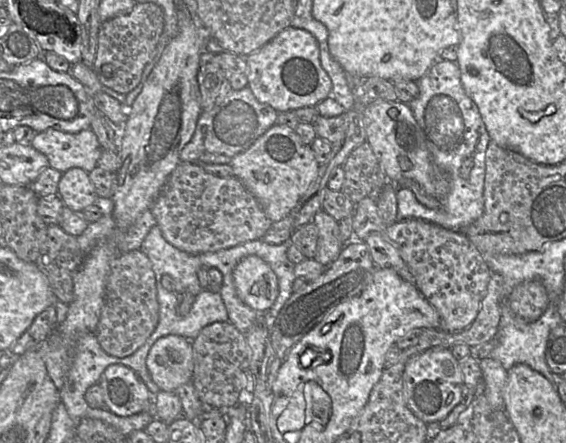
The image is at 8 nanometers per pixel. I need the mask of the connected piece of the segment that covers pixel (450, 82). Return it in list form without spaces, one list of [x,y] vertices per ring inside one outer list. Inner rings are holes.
[[[435,62],[416,82],[419,96],[406,104],[423,132],[433,163],[447,175],[450,187],[442,200],[442,207],[430,209],[417,200],[410,188],[399,186],[396,190],[398,220],[419,218],[462,232],[484,212],[486,150],[491,138],[476,104],[462,86],[457,62]]]

